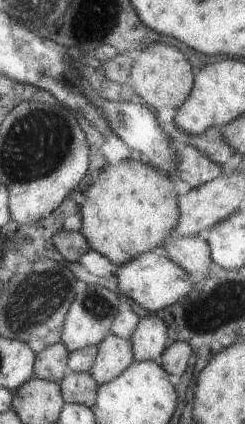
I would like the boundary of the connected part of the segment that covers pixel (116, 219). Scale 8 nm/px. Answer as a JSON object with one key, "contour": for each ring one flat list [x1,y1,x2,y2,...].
{"contour":[[138,155,127,158,127,160,121,160,119,164,107,163,103,165,82,192,85,200,79,206,81,228,75,232,63,228,55,232,51,236,53,248,62,256,66,264,75,262,79,256,85,254,89,249,101,254,115,265,125,264,125,262,143,254,143,252,151,252,153,248,163,244,163,241,173,230,173,226,177,224,179,210,177,210,177,202,175,202,177,194,173,190,173,182,174,180,170,179,167,174,153,168]]}

